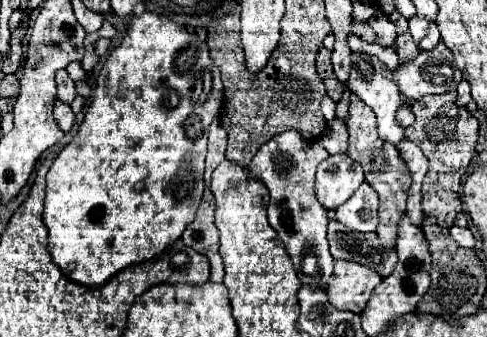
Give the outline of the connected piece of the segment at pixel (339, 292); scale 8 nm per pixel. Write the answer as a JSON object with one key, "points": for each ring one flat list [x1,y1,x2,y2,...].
{"points":[[336,260,334,272,326,286,326,294,334,308,360,314,378,282,382,282,382,278,374,274,374,270,354,262]]}

